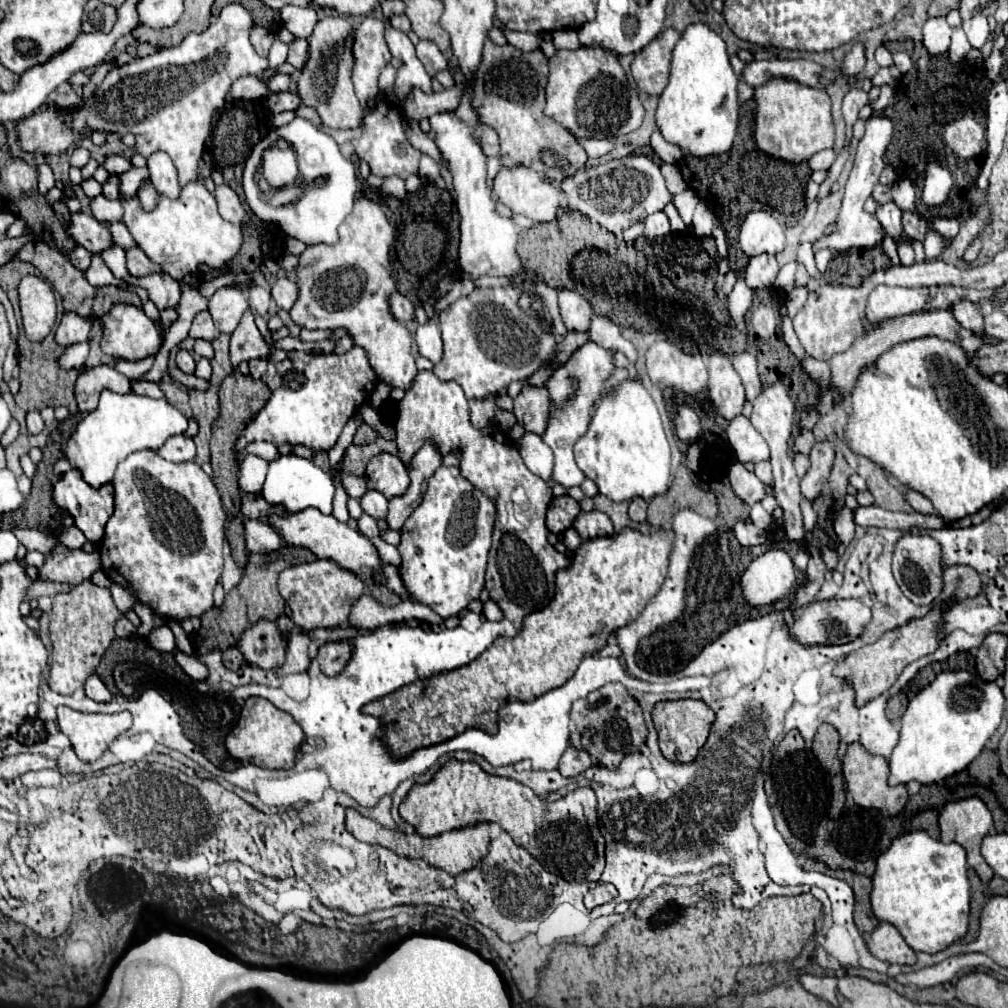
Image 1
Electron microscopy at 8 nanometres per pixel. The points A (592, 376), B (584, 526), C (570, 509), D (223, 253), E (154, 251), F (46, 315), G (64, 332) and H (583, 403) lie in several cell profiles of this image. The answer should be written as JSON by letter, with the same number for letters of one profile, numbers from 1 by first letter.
{"A":1,"B":2,"C":3,"D":4,"E":4,"F":5,"G":6,"H":1}

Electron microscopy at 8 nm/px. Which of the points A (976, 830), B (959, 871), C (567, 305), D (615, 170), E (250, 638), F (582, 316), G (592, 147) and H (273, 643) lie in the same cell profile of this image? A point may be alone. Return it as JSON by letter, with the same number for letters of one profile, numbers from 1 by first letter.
{"A":1,"B":2,"C":3,"D":4,"E":5,"F":3,"G":6,"H":5}

